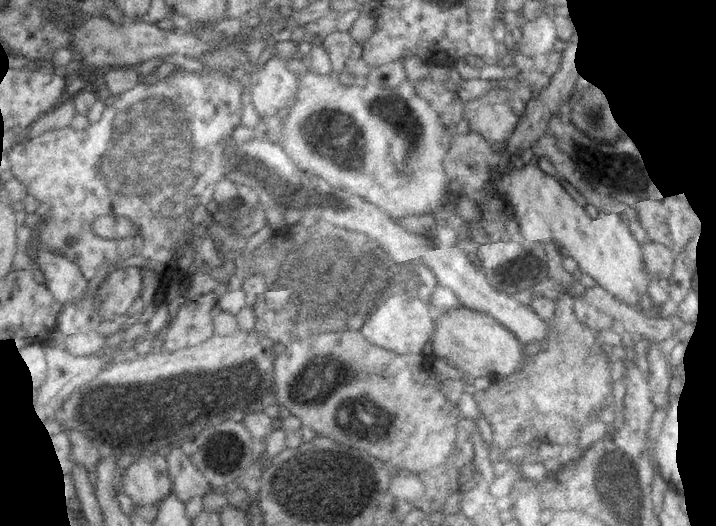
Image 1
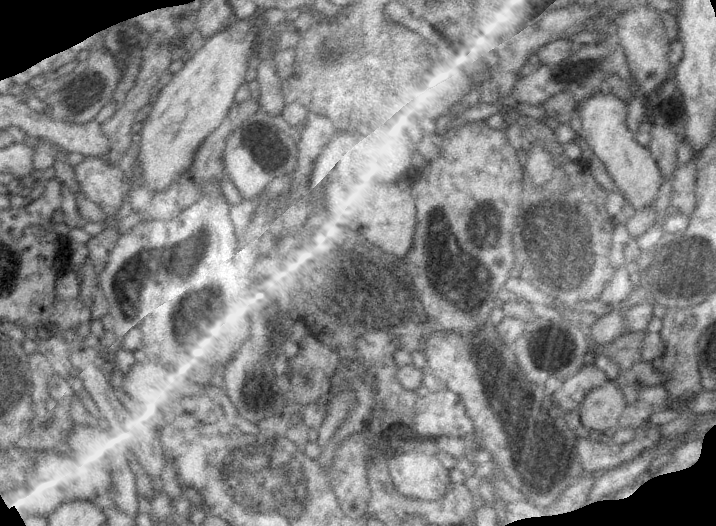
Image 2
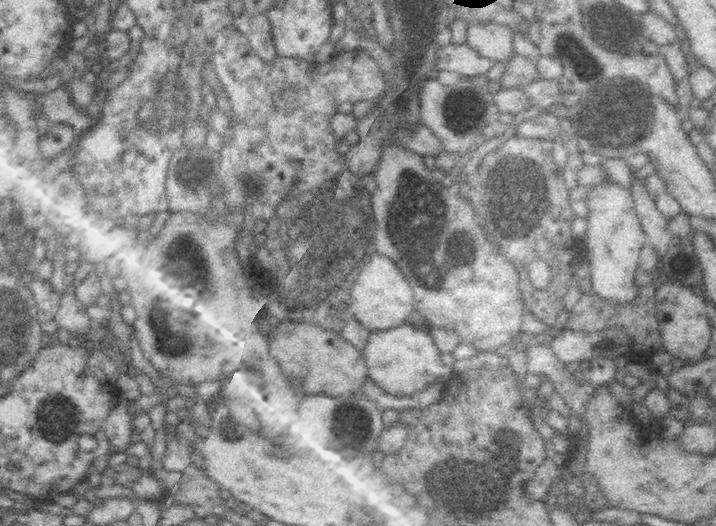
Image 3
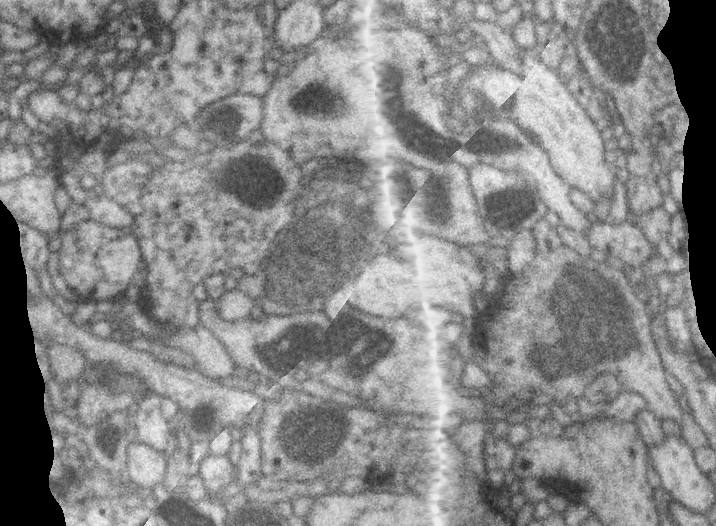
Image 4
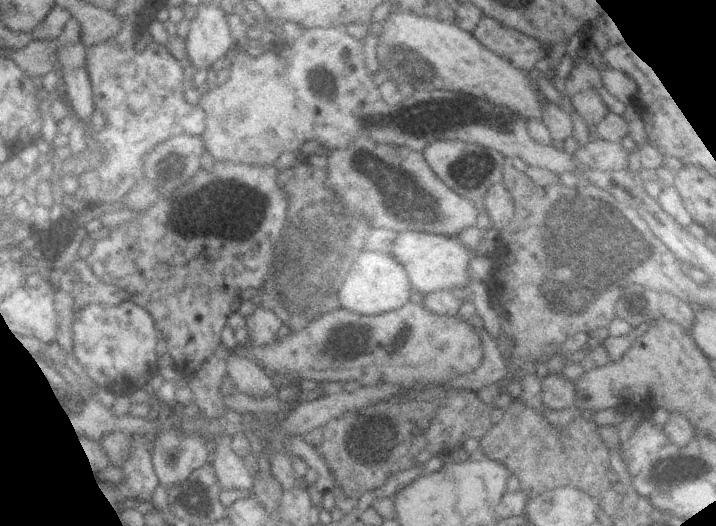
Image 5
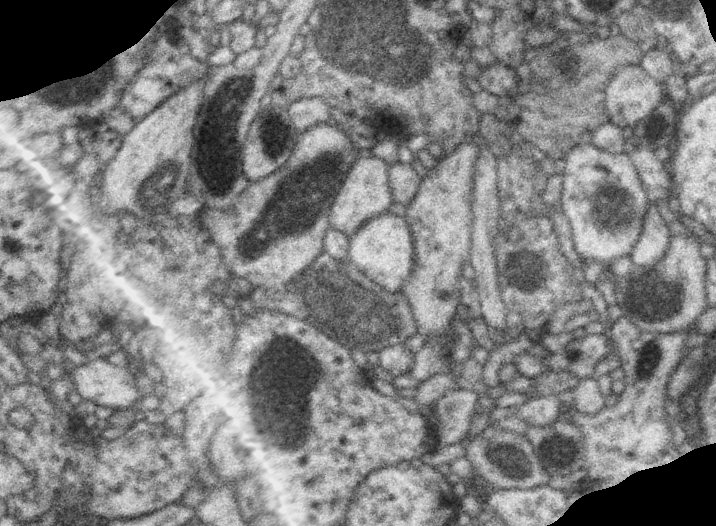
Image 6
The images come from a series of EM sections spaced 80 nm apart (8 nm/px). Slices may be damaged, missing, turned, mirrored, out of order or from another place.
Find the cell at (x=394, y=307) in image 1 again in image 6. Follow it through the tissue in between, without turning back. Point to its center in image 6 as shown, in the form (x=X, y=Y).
(x=381, y=245)

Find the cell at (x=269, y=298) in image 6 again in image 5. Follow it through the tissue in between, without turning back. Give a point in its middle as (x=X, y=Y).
(x=321, y=236)

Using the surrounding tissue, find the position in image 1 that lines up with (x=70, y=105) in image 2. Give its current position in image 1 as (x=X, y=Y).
(x=581, y=99)

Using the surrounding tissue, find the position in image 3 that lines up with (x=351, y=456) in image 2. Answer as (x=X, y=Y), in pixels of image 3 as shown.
(x=250, y=83)

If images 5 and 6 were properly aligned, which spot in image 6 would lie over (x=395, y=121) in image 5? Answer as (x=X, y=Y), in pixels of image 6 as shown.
(x=218, y=201)

